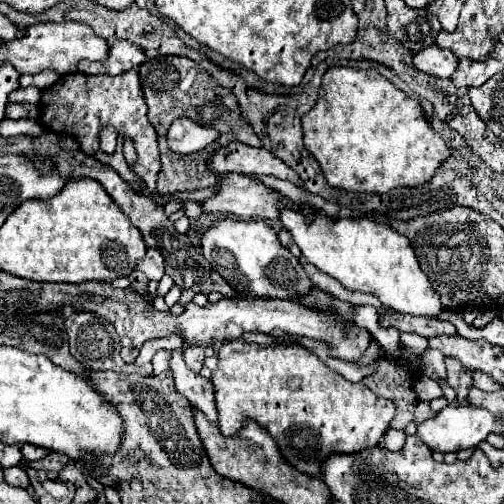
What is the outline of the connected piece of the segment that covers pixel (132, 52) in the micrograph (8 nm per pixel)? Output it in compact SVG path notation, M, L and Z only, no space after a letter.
M115 41L109 47L109 57L103 61L79 61L77 71L87 73L87 75L97 75L97 73L109 73L109 75L119 75L125 73L145 61L143 49L129 41Z

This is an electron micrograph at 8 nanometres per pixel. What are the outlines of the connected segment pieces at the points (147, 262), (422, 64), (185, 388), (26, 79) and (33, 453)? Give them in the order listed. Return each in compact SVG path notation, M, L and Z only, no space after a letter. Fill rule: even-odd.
M147 249L145 257L137 263L135 269L143 271L147 275L147 279L155 279L155 281L159 281L165 275L163 257L161 257L161 253L157 253L157 249Z
M431 45L413 57L413 65L427 75L453 79L457 65L459 65L459 59L449 49L439 49L437 45Z
M181 349L171 351L171 375L175 381L175 387L181 395L189 399L191 405L201 409L209 421L217 423L217 411L215 411L215 401L213 401L213 385L209 379L203 379L201 375L193 373L183 357Z
M47 69L47 71L41 71L41 73L37 73L37 75L21 75L21 77L19 77L19 85L21 85L22 88L49 87L49 85L53 85L57 79L59 79L57 71Z
M21 445L21 453L27 461L35 461L35 459L41 459L49 453L49 449L41 449L37 445Z

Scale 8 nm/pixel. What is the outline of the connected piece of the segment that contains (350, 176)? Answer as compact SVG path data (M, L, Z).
M331 67L323 75L319 99L315 107L303 117L305 147L321 165L325 179L331 187L353 191L353 193L387 193L395 187L417 187L425 185L443 161L449 159L451 151L439 133L429 125L423 107L399 91L375 69L351 69Z

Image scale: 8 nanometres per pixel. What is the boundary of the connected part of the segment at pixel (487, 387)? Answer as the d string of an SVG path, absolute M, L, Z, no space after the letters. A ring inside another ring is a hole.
M473 371L473 385L481 391L497 391L501 389L501 385L497 385L497 381L493 381L493 377L489 377L487 373L481 371Z

